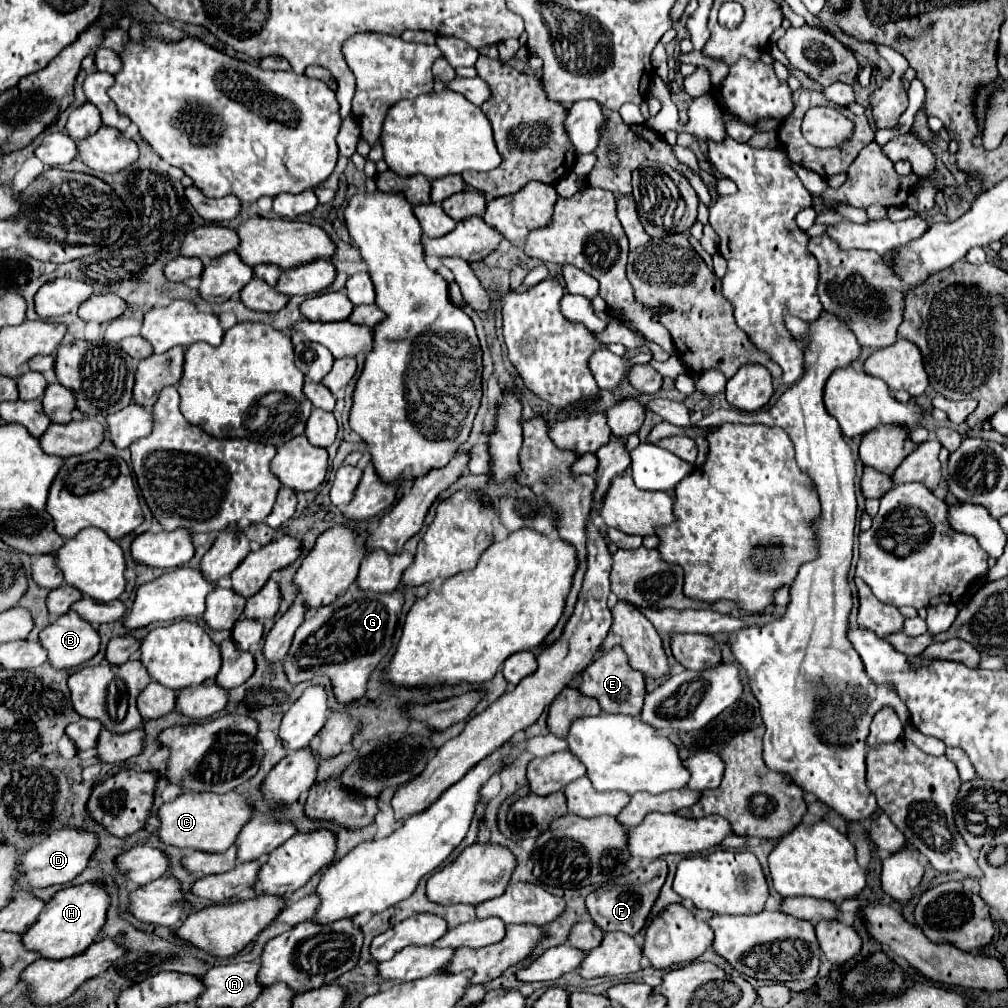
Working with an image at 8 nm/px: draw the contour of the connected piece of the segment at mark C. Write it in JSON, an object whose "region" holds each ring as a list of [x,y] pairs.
{"region":[[[236,791],[228,792],[228,794],[184,792],[176,800],[162,804],[158,810],[158,816],[162,820],[158,834],[164,844],[194,848],[204,852],[224,852],[236,842],[240,830],[244,828],[244,822],[250,820],[252,806],[248,805]]]}

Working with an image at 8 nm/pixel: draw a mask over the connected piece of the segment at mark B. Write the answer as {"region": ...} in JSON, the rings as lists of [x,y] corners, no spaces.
{"region":[[[70,610],[40,632],[40,644],[48,650],[48,660],[54,668],[72,668],[100,650],[100,634]]]}

